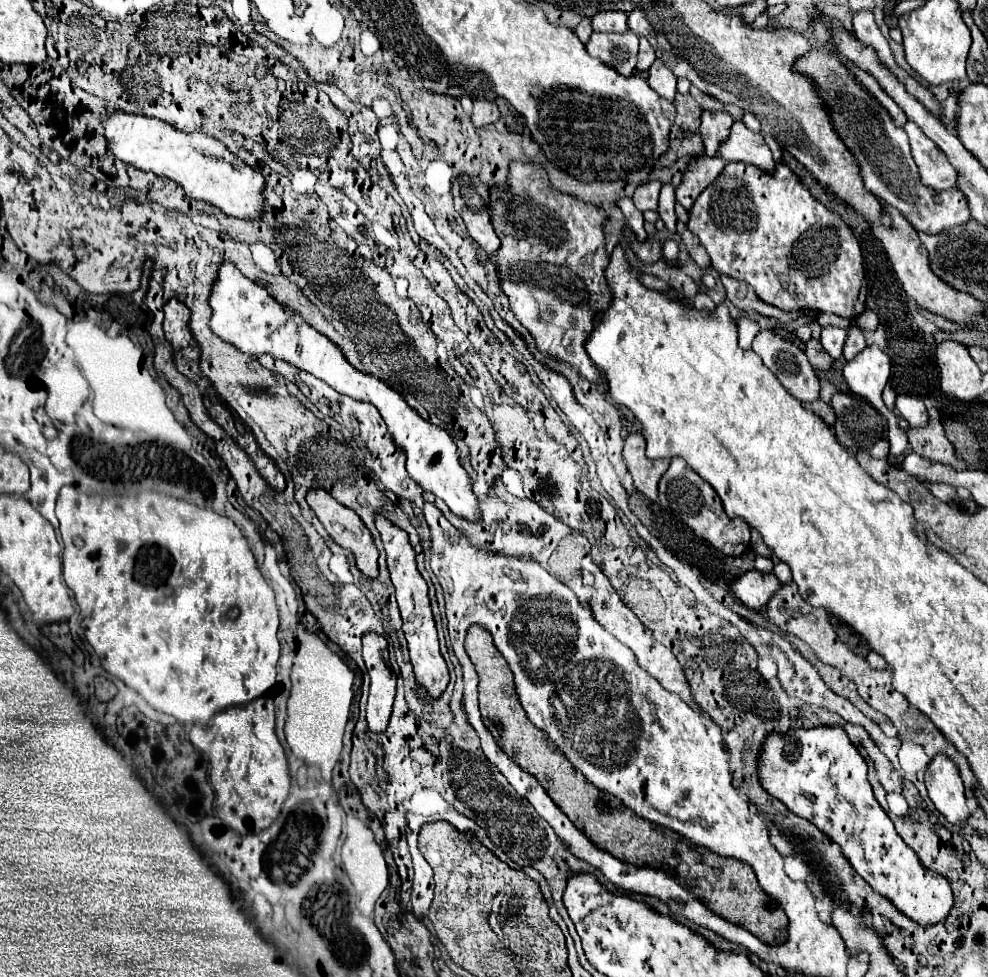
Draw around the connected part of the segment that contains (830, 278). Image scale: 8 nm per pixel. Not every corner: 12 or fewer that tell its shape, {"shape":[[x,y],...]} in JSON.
{"shape":[[786,167],[690,209],[718,273],[782,311],[864,311],[850,227]]}

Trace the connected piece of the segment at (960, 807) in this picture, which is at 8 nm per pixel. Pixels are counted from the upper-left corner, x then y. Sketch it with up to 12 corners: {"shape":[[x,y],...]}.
{"shape":[[936,755],[924,781],[950,823],[970,817],[958,767]]}

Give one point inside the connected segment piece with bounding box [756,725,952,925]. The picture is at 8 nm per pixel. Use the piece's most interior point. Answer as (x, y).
(817, 773)

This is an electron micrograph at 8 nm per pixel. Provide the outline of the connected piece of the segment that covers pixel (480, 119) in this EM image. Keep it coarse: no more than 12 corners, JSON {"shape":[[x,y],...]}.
{"shape":[[474,101],[470,121],[476,127],[492,125],[500,113],[494,101]]}

